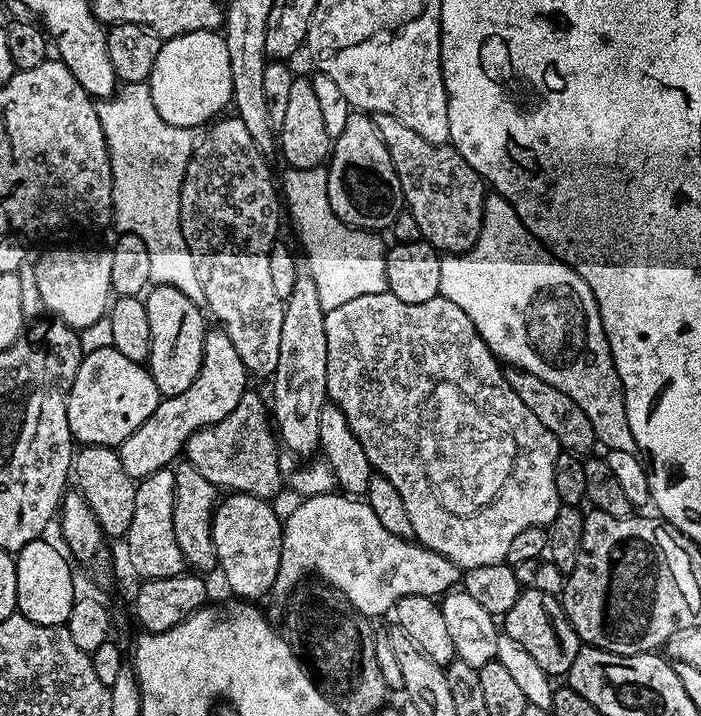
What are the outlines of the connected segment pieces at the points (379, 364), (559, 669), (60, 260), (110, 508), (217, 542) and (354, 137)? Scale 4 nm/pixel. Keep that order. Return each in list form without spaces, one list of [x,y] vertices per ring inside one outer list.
[[[385,290],[378,294],[362,294],[362,298],[350,298],[350,302],[342,302],[342,306],[327,309],[324,321],[328,400],[337,404],[342,414],[346,414],[350,430],[354,430],[354,438],[362,442],[362,450],[366,450],[366,458],[370,458],[373,469],[379,475],[390,478],[394,490],[402,494],[402,502],[406,502],[406,514],[410,514],[413,537],[421,545],[430,551],[436,551],[442,558],[449,559],[461,570],[467,570],[474,566],[501,563],[507,557],[510,542],[514,542],[515,536],[522,534],[522,530],[551,525],[552,519],[562,506],[558,490],[554,490],[554,462],[562,451],[561,446],[554,434],[542,425],[542,422],[523,405],[522,398],[514,393],[499,359],[478,334],[470,318],[454,302],[438,295],[427,302],[406,303],[394,298],[394,294]]]
[[[525,587],[521,591],[518,602],[510,606],[510,610],[502,617],[503,635],[514,638],[518,646],[522,646],[542,666],[549,677],[567,677],[568,671],[574,666],[574,658],[580,653],[582,641],[574,626],[564,613],[563,603],[555,596],[547,596],[536,587]]]
[[[52,248],[36,260],[36,292],[51,315],[71,328],[85,330],[105,319],[113,299],[111,251],[100,248]]]
[[[85,444],[73,455],[71,475],[77,484],[79,495],[90,506],[94,518],[98,522],[105,537],[127,537],[130,522],[134,522],[134,494],[137,481],[130,474],[126,474],[122,467],[122,458],[116,448]]]
[[[237,492],[235,494],[228,494],[228,496],[219,501],[216,506],[216,511],[212,514],[212,541],[214,542],[214,550],[216,551],[216,563],[219,571],[224,571],[224,580],[228,583],[228,588],[233,592],[233,597],[239,598],[244,602],[260,602],[264,595],[269,595],[272,592],[274,582],[278,578],[278,562],[282,558],[282,538],[284,537],[284,526],[281,517],[276,517],[276,512],[271,507],[273,506],[269,501],[261,500],[258,496],[247,496],[245,492]]]
[[[354,110],[350,118],[346,118],[346,130],[334,137],[326,171],[328,201],[333,214],[342,224],[375,233],[379,233],[380,228],[391,229],[405,207],[404,195],[390,150],[386,150],[376,129],[376,121],[369,113]]]

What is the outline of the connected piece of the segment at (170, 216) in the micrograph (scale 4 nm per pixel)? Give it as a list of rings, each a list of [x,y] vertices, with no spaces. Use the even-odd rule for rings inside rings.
[[[147,83],[124,84],[99,105],[98,111],[112,163],[115,227],[120,232],[138,234],[146,242],[153,285],[174,286],[190,302],[203,305],[202,282],[180,229],[180,187],[197,141],[193,129],[162,122],[162,114],[154,110],[154,98]]]

